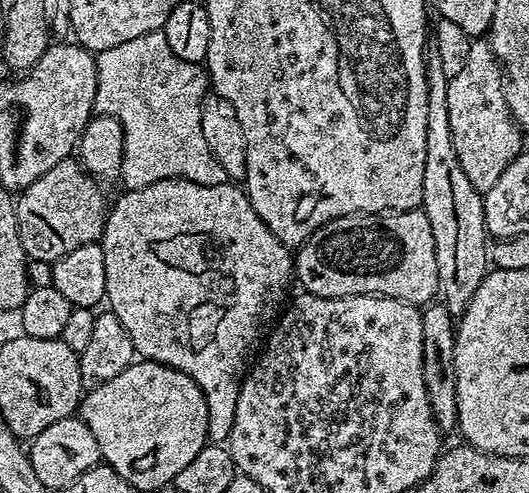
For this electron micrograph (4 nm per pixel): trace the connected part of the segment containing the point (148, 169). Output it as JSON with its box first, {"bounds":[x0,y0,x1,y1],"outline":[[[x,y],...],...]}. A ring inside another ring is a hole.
{"bounds":[95,30,228,188],"outline":[[[162,30],[141,34],[133,42],[121,42],[113,50],[95,56],[97,66],[97,98],[95,112],[112,116],[123,127],[123,188],[144,188],[163,180],[192,180],[205,186],[228,183],[225,170],[211,156],[201,128],[203,101],[209,92],[209,77],[200,65],[185,62],[169,50]]]}

